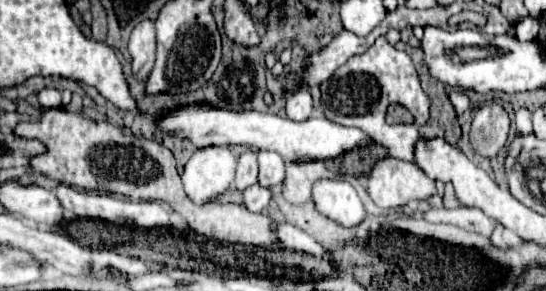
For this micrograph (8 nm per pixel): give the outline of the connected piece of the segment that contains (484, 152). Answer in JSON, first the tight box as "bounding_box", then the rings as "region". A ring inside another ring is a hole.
{"bounding_box":[470,103,510,159],"region":[[[500,103],[482,105],[470,129],[470,145],[480,157],[494,159],[506,145],[510,133],[510,117]]]}

